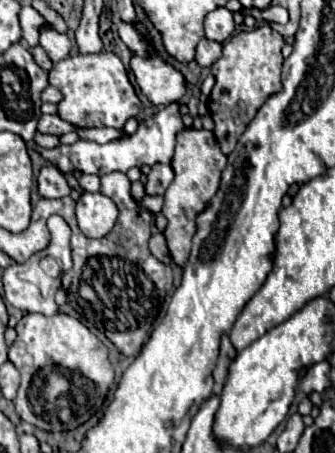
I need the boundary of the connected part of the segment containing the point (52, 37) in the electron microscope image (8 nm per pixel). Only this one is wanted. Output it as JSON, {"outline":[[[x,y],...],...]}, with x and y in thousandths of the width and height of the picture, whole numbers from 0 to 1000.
{"outline":[[[137,57],[137,66],[125,66],[125,75],[119,75],[119,102],[149,119],[155,137],[179,137],[185,128],[197,128],[209,119],[215,93],[209,93],[203,75],[179,75],[155,57]]]}

